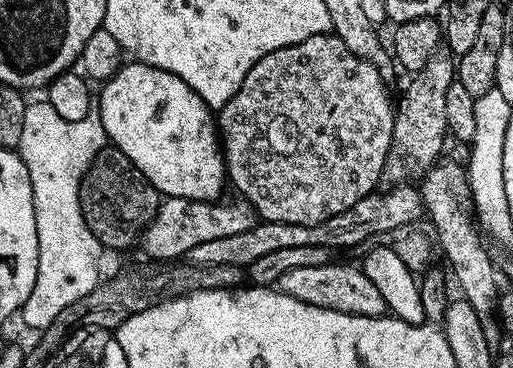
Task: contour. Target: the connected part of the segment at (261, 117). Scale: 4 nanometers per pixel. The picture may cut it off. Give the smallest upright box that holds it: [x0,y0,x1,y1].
[216,31,396,225]

